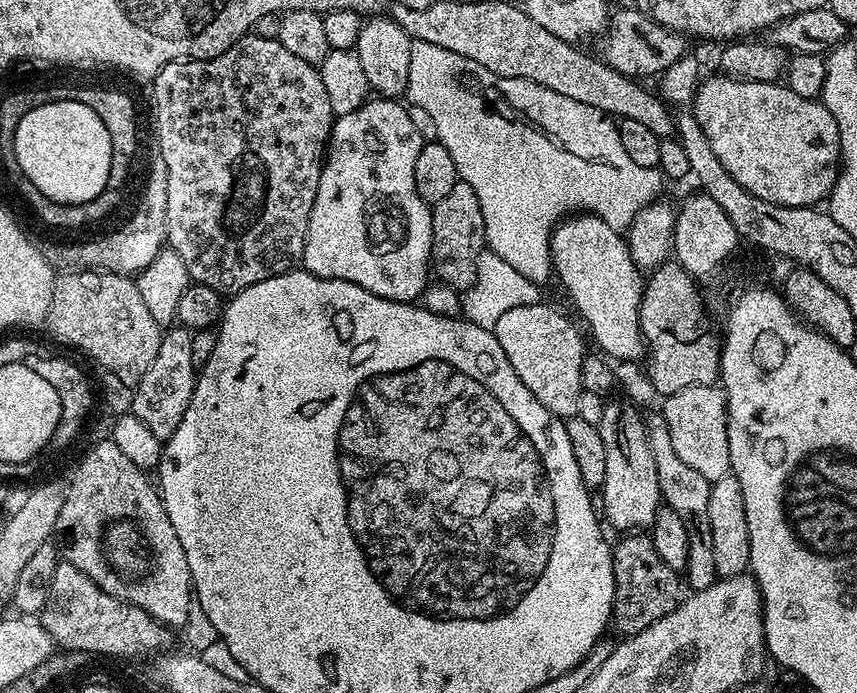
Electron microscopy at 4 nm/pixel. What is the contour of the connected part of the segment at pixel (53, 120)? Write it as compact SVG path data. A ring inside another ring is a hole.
M56 98L30 110L17 121L14 154L24 176L38 186L54 203L75 206L90 202L108 185L111 161L108 156L110 130L102 126L102 118L82 102L59 104Z

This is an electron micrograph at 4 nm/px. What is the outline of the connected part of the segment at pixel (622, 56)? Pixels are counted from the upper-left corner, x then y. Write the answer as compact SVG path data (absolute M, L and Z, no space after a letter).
M635 6L622 9L617 16L615 13L606 29L606 35L608 37L604 40L604 53L602 53L604 63L629 78L652 75L655 77L674 62L678 62L686 53L683 35L662 26L657 20L652 20Z

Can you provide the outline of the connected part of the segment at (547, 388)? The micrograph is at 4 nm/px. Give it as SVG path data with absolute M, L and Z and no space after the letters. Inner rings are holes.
M544 303L514 306L514 310L506 310L506 314L498 318L494 331L498 346L502 346L506 358L510 358L510 366L514 366L514 374L522 378L526 390L530 390L530 394L534 394L534 398L538 398L538 402L542 402L553 417L567 418L575 416L578 410L584 387L582 362L586 349L576 329L577 321Z

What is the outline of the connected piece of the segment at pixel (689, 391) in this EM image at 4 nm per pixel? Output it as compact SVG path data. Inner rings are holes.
M716 384L686 386L663 401L662 418L670 430L670 442L686 466L698 470L708 481L726 478L732 471L728 437L728 397Z

